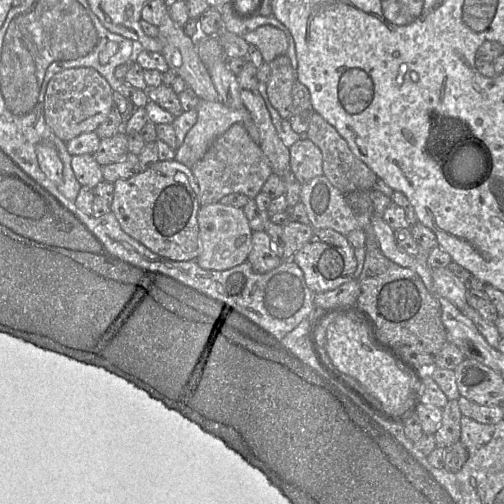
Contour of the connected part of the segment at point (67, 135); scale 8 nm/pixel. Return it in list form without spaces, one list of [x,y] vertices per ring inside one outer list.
[[[76,67],[55,74],[44,97],[44,118],[54,134],[65,143],[87,132],[94,132],[113,107],[113,90],[94,68]]]

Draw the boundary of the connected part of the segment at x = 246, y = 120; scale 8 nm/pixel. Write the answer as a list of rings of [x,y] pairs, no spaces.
[[[201,99],[196,109],[197,121],[176,150],[176,161],[192,168],[205,155],[215,139],[235,123],[242,124],[251,139],[259,144],[259,130],[245,106],[231,109],[220,100]]]

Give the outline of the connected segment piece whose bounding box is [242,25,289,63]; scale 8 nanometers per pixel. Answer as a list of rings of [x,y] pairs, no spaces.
[[[271,25],[260,26],[242,37],[250,45],[257,47],[264,62],[268,63],[281,55],[285,55],[289,46],[286,34]]]

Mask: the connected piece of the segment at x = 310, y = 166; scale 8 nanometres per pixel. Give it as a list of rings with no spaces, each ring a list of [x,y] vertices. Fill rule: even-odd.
[[[301,137],[289,147],[289,152],[290,171],[300,184],[323,175],[322,152],[310,139]]]

